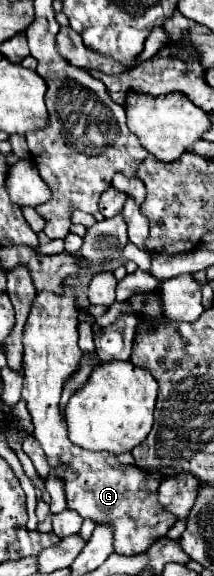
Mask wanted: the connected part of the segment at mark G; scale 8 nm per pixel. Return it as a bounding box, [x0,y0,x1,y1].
[23,288,177,556]

